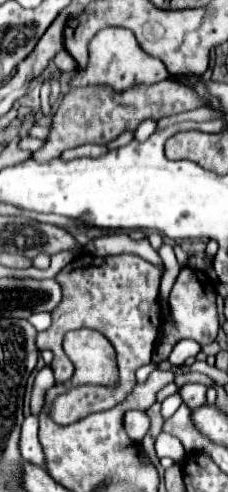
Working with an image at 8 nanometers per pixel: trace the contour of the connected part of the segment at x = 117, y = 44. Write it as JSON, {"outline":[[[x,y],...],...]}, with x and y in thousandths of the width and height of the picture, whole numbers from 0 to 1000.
{"outline":[[[443,59],[390,87],[390,132],[364,144],[338,144],[338,152],[311,161],[311,177],[364,177],[364,173],[487,173],[504,185],[539,185],[575,177],[583,169],[689,169],[741,161],[741,148],[724,132],[697,120],[654,116],[627,108],[610,87],[592,83],[583,67],[566,59]]]}

